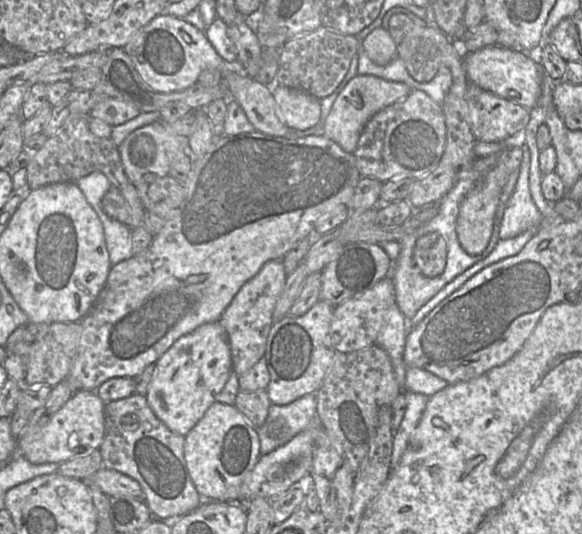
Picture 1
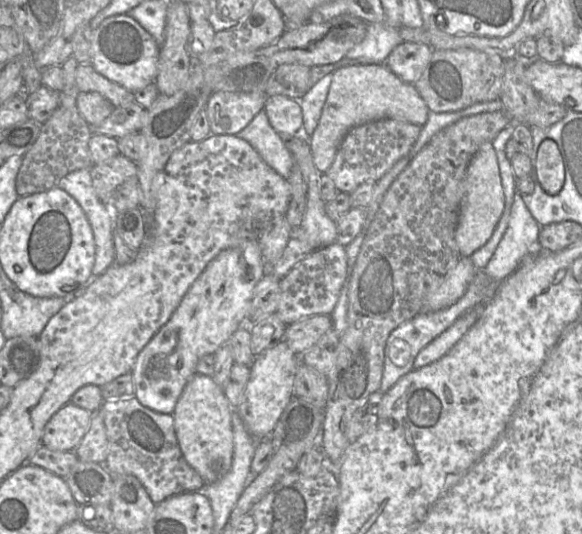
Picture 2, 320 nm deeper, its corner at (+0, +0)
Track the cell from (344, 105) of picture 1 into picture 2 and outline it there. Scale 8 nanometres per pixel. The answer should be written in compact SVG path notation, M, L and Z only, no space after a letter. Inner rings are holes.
M385 64L350 65L333 72L327 99L314 133L309 137L313 161L321 173L334 162L339 145L353 127L381 119L395 119L424 126L428 107L414 84L408 84Z

